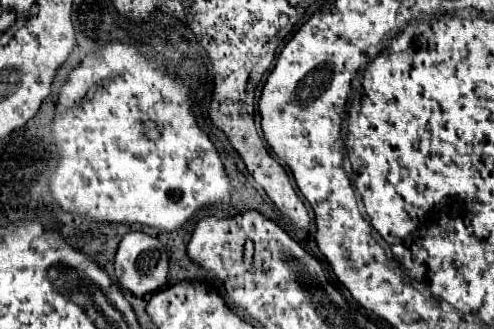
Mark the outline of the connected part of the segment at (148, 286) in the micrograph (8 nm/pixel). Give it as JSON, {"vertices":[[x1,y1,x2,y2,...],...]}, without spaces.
{"vertices":[[133,231,133,233,127,233,119,243,119,249,115,255,115,277,117,277,117,283,123,289,131,291,135,297,145,297,147,293,157,291,167,279,167,269,169,269,169,259,167,259,165,247,157,239,141,231]]}

